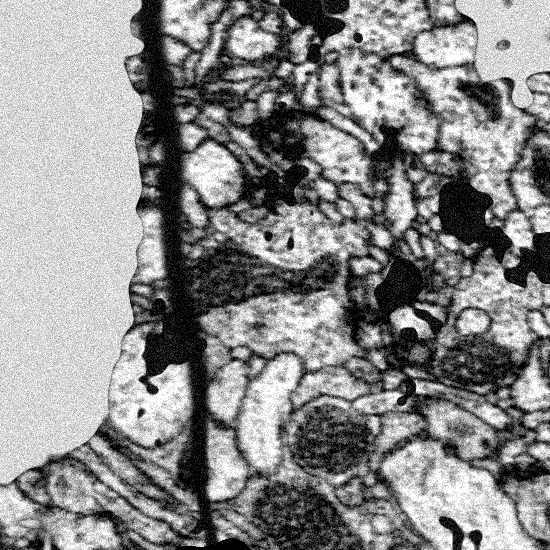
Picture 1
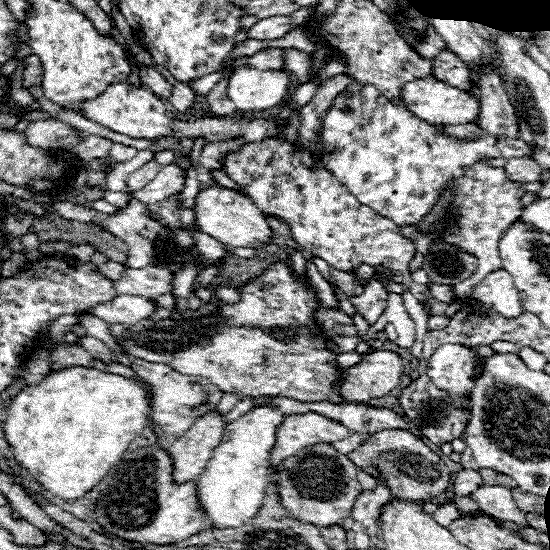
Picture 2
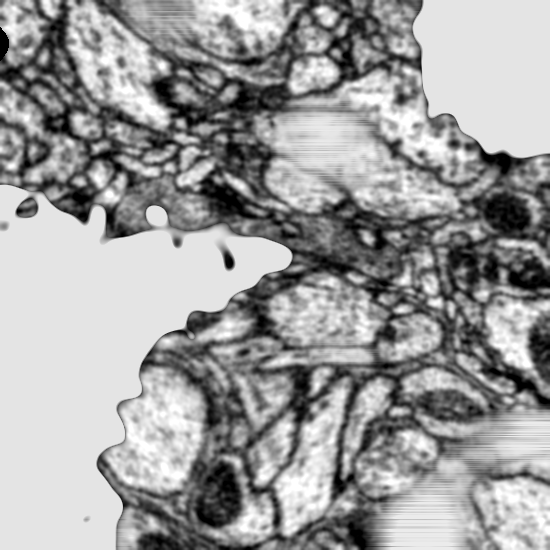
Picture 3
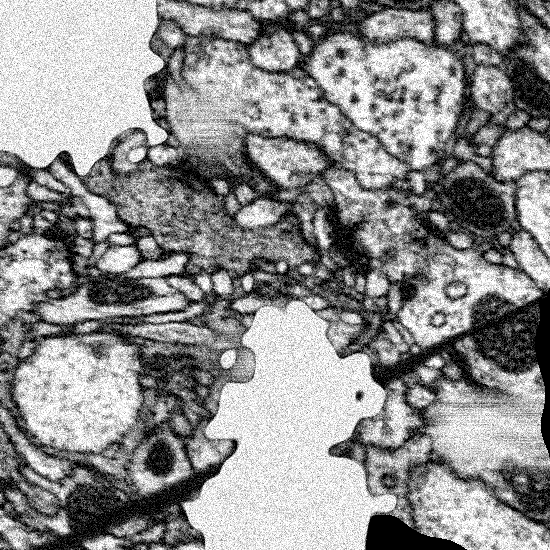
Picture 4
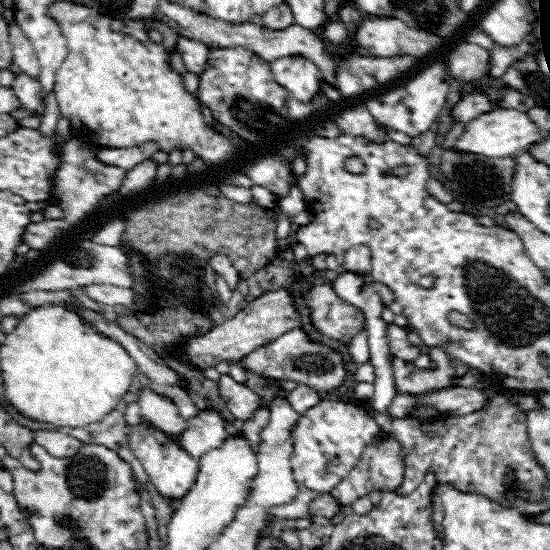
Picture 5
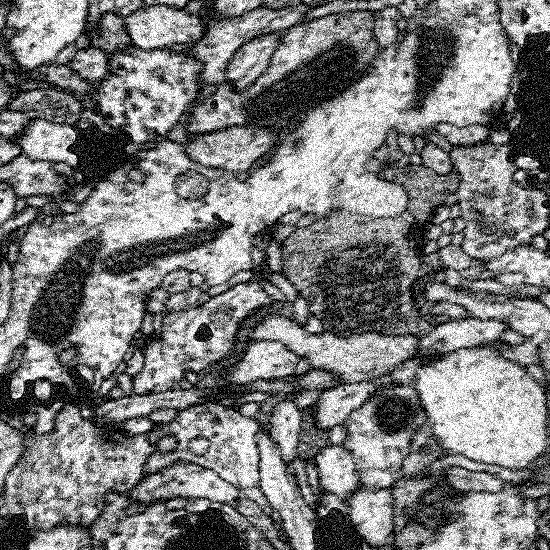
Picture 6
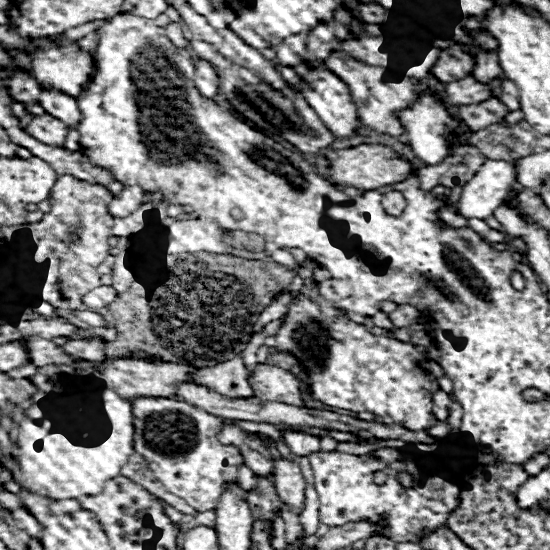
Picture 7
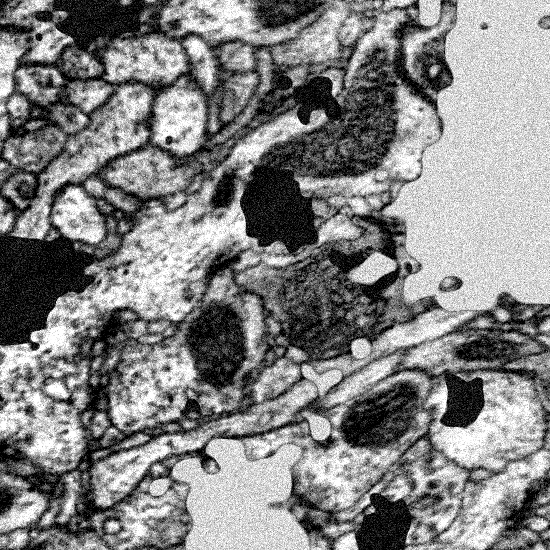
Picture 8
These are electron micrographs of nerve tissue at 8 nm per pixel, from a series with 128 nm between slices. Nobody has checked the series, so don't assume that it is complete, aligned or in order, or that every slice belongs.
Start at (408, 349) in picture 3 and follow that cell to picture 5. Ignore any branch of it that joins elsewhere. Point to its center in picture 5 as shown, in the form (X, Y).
(267, 317)

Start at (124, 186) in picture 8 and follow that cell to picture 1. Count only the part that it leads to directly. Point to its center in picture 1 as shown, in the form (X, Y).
(211, 171)

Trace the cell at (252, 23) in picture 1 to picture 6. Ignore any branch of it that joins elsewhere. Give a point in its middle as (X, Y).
(251, 62)

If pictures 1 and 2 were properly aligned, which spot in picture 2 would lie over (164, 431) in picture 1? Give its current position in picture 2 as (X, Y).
(93, 472)

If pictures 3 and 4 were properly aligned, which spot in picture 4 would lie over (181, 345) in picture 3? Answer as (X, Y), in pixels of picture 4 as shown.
(138, 310)

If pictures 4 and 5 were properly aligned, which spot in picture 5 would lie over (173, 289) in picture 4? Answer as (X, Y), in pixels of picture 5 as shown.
(165, 258)

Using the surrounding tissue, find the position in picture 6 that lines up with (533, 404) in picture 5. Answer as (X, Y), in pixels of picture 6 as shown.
(17, 420)

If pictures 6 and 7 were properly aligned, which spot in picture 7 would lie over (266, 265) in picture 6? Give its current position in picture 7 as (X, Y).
(308, 291)

